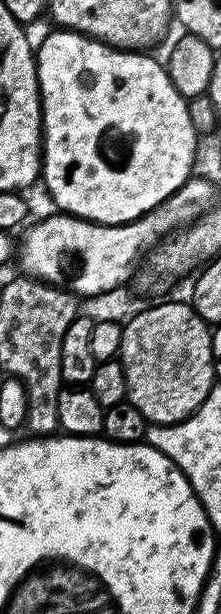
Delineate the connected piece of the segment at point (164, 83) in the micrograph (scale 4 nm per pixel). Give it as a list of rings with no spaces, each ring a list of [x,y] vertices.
[[[54,29],[54,32],[36,47],[36,66],[38,68],[38,90],[42,104],[41,124],[41,164],[40,179],[46,182],[54,203],[59,212],[74,215],[77,219],[89,219],[91,223],[101,223],[108,226],[129,224],[155,209],[161,208],[169,195],[174,195],[185,188],[187,180],[191,178],[190,170],[194,167],[194,154],[198,151],[198,136],[192,129],[192,121],[188,117],[186,104],[188,100],[172,85],[170,74],[166,72],[161,62],[149,59],[149,54],[139,53],[129,49],[112,47],[102,43],[99,39],[91,39],[88,35],[81,35],[78,31]]]

